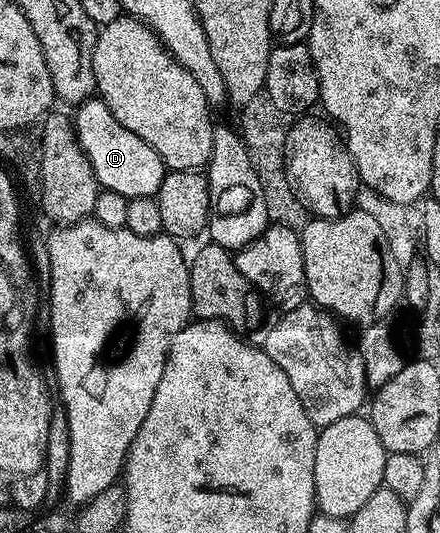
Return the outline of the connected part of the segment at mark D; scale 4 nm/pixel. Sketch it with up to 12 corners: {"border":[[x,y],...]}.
{"border":[[109,106],[74,109],[100,189],[158,197],[163,159]]}

